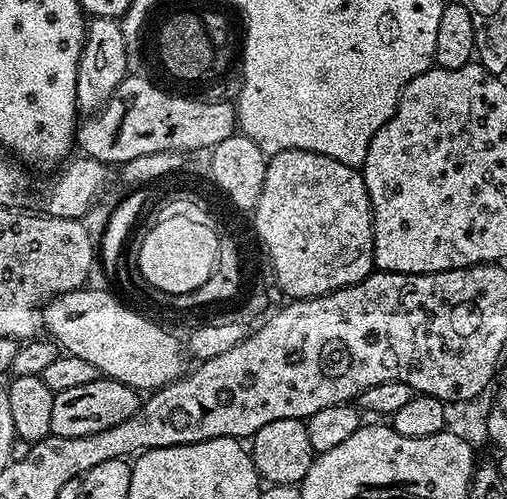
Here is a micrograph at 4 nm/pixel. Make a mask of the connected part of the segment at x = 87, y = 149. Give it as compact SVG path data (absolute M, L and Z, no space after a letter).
M129 74L127 78L114 90L112 97L105 102L99 112L89 115L88 120L79 125L76 130L75 143L83 155L89 156L91 160L101 160L109 166L123 166L139 156L146 154L158 154L159 152L178 152L187 154L195 148L210 150L222 138L230 138L234 134L238 121L236 118L235 103L206 102L201 98L191 100L188 96L171 96L163 92L156 84L151 84L144 76Z

